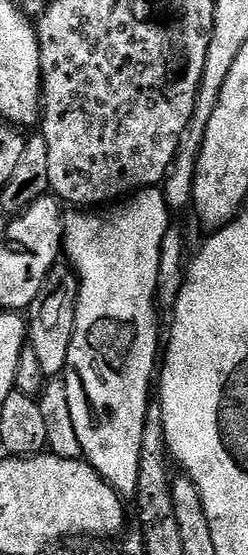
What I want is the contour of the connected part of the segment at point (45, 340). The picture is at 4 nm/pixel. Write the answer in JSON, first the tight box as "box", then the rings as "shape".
{"box":[26,262,80,377],"shape":[[[57,262],[56,266],[50,269],[42,285],[42,293],[34,297],[31,307],[26,312],[26,343],[38,356],[38,362],[42,365],[42,373],[45,377],[63,376],[68,366],[79,292],[80,281],[76,277],[76,272],[67,262]]]}

